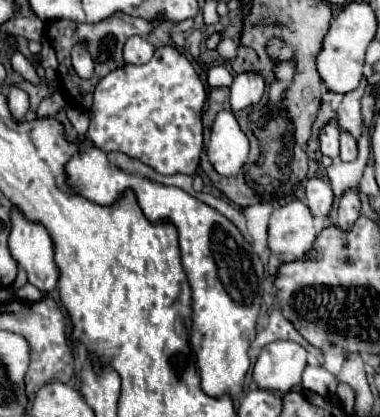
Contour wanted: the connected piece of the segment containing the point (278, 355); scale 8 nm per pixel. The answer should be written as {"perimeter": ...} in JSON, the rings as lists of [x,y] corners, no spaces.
{"perimeter":[[[274,341],[274,343],[262,347],[262,351],[254,363],[254,369],[252,369],[252,379],[256,381],[256,385],[260,389],[268,389],[268,391],[278,389],[278,391],[286,393],[294,385],[300,385],[304,367],[306,367],[306,349],[302,349],[294,341]]]}

